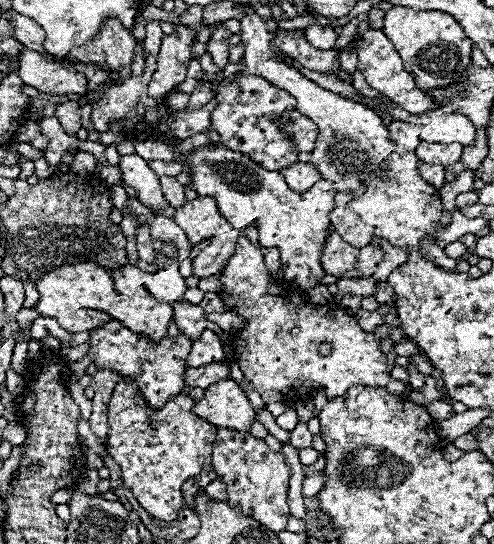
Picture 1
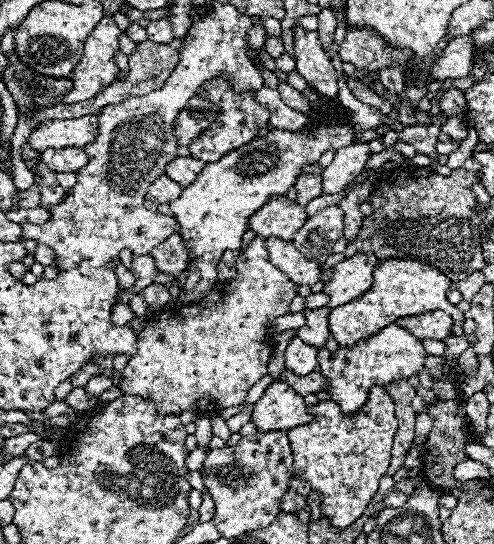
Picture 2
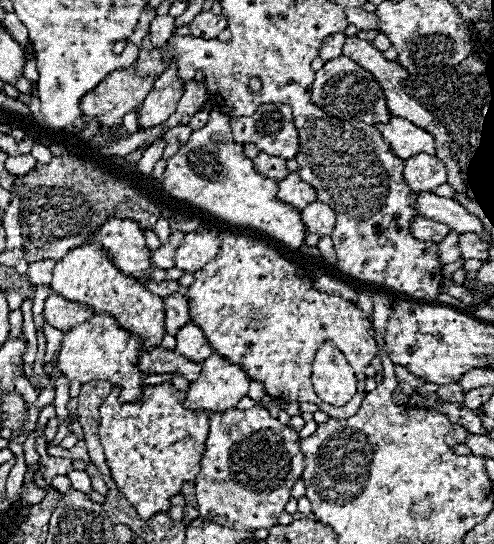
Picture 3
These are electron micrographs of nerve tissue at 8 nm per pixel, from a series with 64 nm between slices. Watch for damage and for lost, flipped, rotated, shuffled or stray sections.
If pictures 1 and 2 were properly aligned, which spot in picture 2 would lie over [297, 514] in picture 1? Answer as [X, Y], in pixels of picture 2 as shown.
[206, 520]

